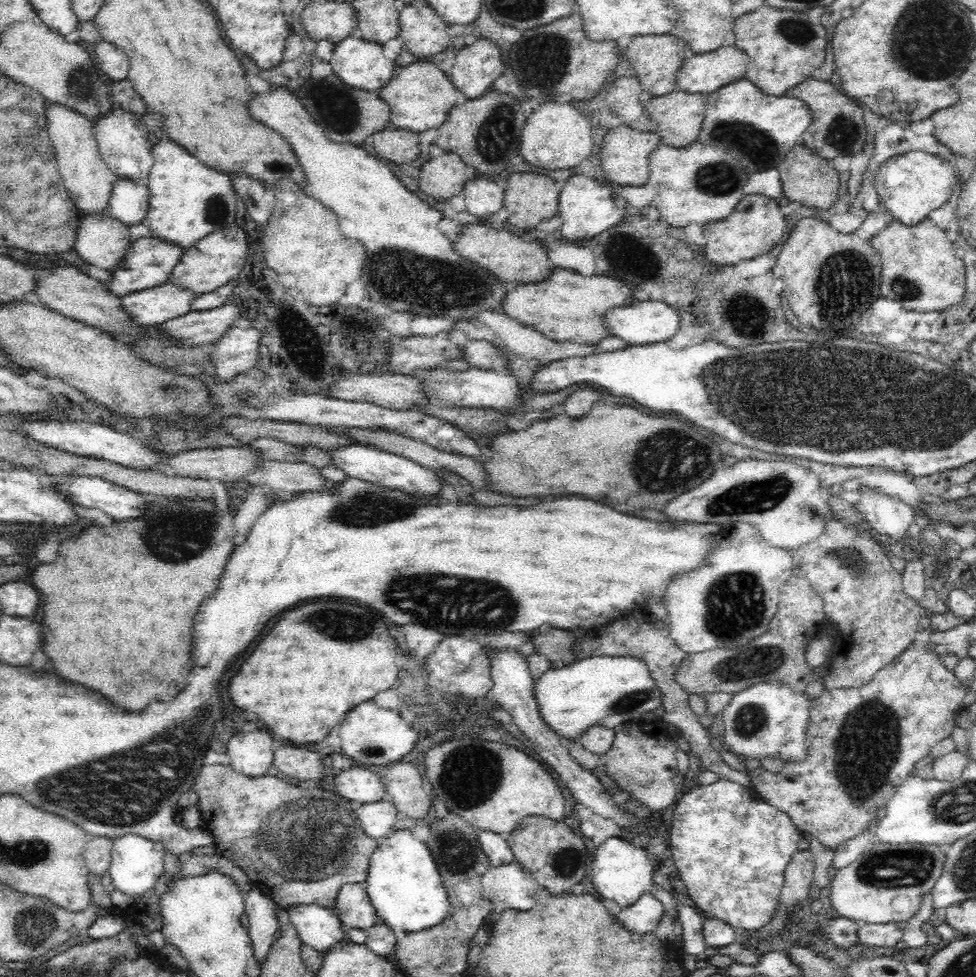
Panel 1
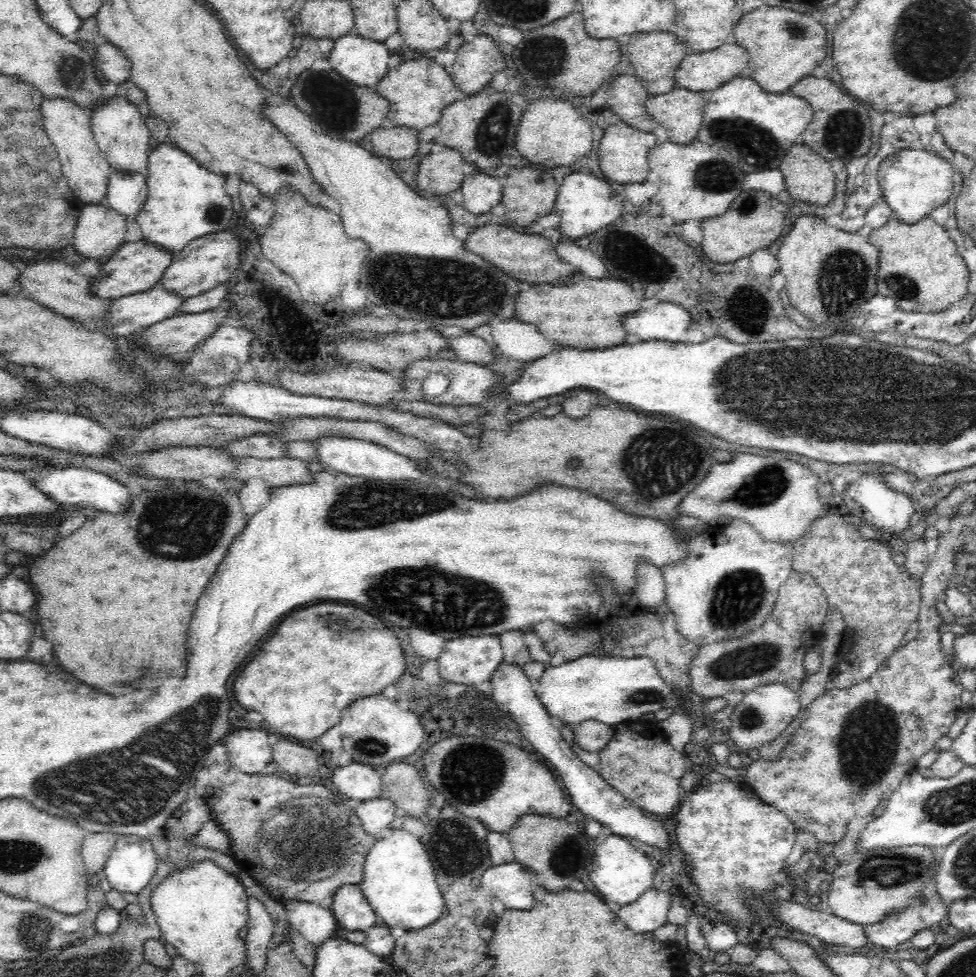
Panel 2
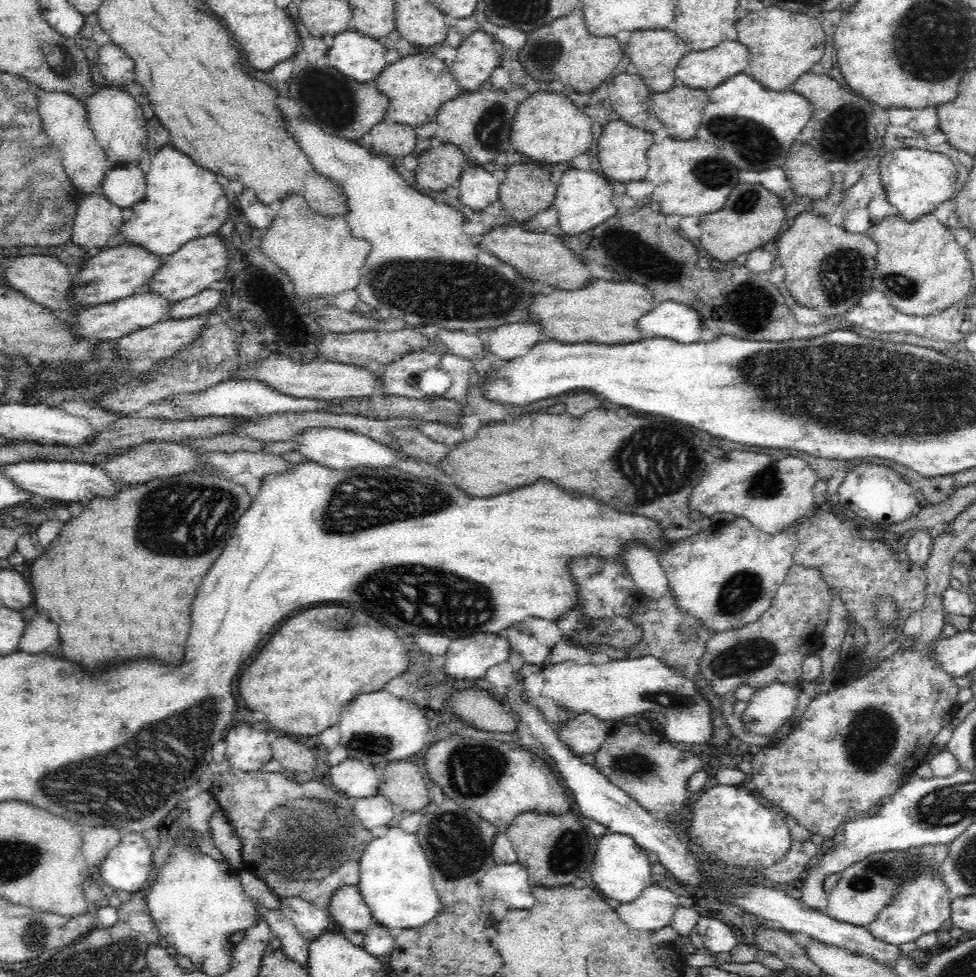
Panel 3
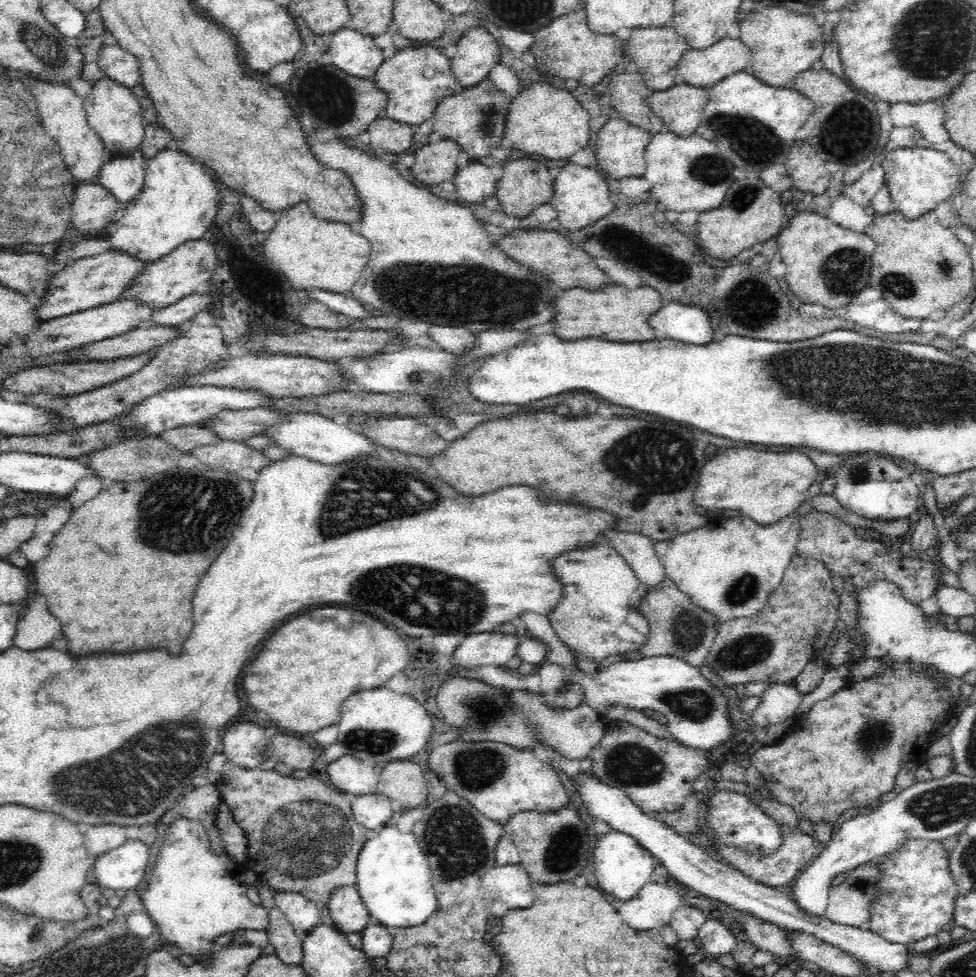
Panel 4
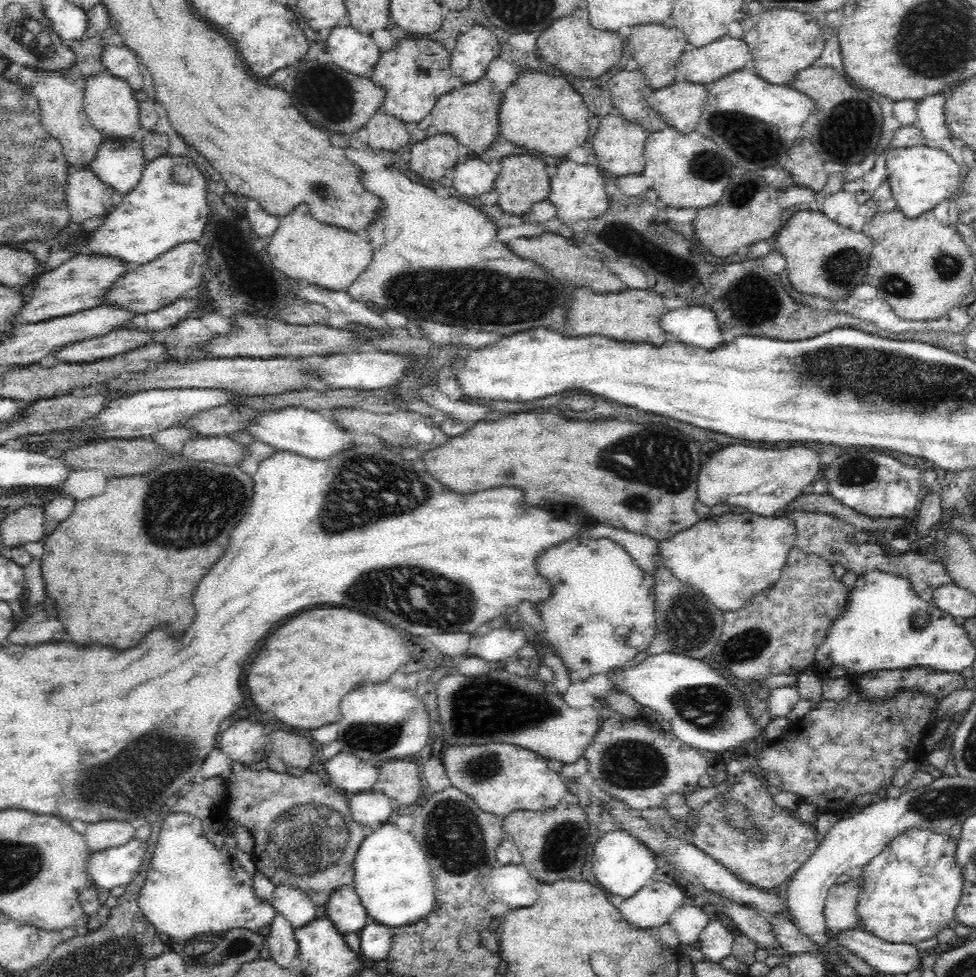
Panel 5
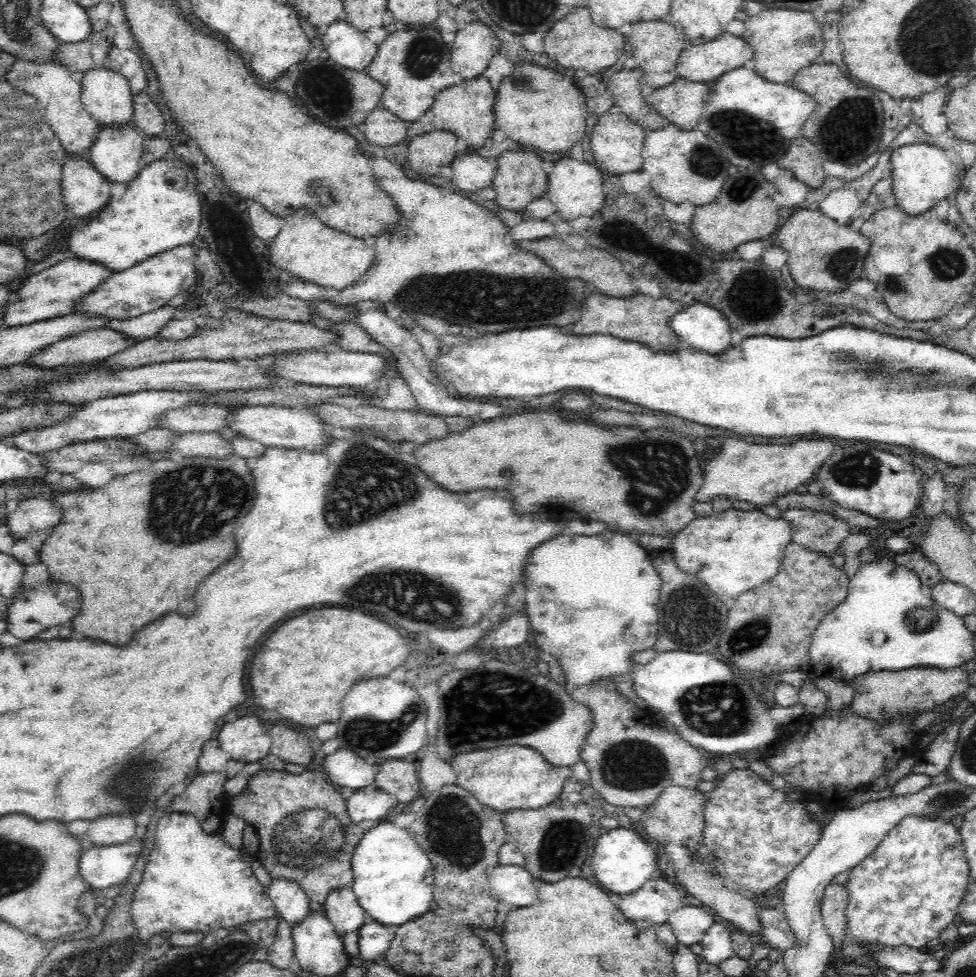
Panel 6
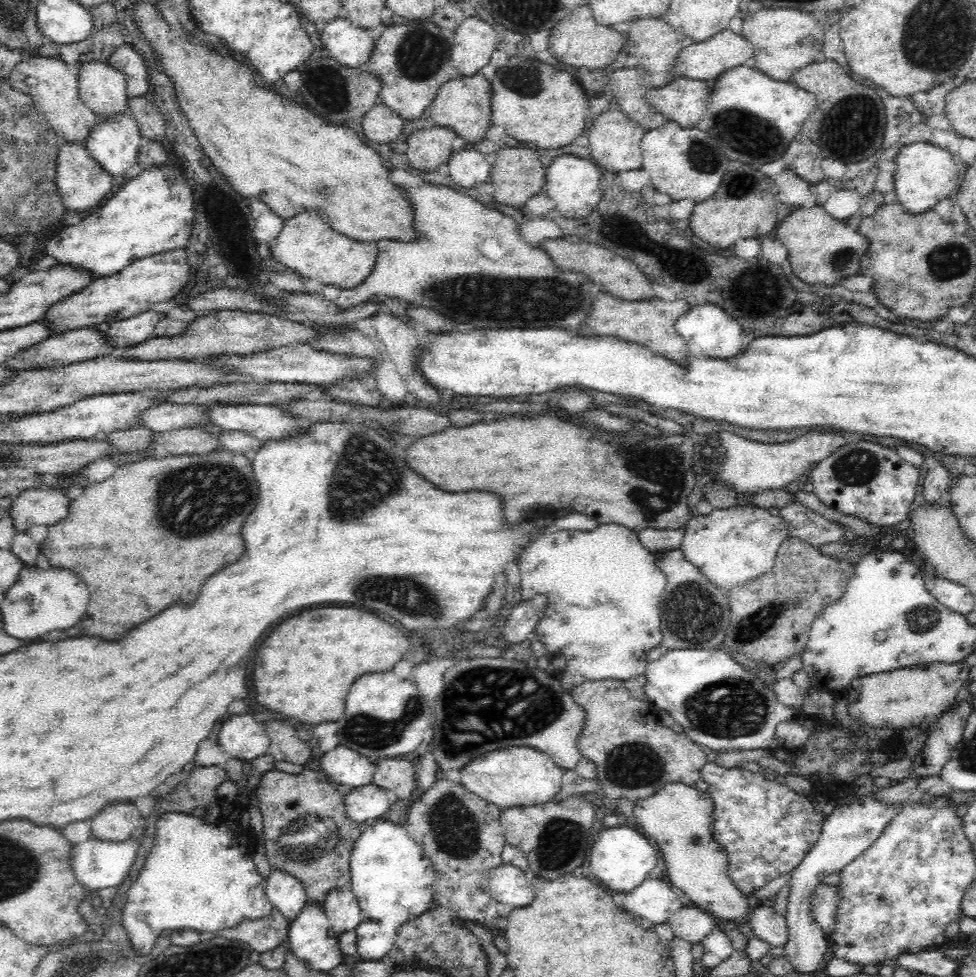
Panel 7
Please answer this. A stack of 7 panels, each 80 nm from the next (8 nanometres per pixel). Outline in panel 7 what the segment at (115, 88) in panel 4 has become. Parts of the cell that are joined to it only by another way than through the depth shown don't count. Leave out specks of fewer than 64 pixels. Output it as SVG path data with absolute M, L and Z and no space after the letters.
M89 61L79 68L79 95L96 118L127 114L127 80L124 73L106 62Z

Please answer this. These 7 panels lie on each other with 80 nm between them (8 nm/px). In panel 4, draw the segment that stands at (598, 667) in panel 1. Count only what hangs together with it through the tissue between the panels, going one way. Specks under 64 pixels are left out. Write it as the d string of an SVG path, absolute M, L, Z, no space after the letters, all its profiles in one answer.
M649 656L639 660L626 660L612 663L606 668L586 672L575 666L544 663L539 669L541 694L554 696L558 692L569 691L574 685L582 689L581 706L592 708L604 716L607 707L626 707L632 710L654 710L666 718L668 730L683 746L692 749L712 750L720 742L732 736L730 706L720 690L710 686L700 670L690 663L673 656Z

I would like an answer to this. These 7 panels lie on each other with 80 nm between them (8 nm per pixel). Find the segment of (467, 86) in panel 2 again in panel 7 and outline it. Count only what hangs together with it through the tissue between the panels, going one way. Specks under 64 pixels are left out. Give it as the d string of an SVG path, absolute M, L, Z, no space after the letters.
M468 18L462 26L457 26L451 40L451 65L461 76L474 76L488 64L498 46L498 34L484 20Z

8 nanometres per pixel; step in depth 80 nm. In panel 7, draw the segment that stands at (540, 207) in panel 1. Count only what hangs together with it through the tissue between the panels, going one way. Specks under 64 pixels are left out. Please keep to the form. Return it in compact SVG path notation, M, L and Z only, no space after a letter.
M507 147L496 152L497 159L491 168L489 182L495 188L493 197L498 204L506 204L515 208L522 208L526 201L544 191L546 184L546 169L534 147Z

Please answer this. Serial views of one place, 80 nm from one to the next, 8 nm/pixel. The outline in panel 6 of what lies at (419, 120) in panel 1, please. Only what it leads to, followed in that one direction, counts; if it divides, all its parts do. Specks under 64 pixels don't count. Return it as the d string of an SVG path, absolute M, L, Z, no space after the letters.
M432 28L394 32L378 46L376 56L368 65L366 74L383 87L380 107L407 123L416 122L431 110L436 95L450 85L459 85L463 78L452 70L451 49Z

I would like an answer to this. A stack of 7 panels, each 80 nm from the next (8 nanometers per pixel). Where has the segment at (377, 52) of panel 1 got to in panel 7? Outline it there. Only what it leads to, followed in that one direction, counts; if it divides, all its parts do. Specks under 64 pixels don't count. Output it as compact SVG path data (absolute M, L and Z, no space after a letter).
M337 17L326 22L325 27L321 41L329 56L348 68L365 69L375 47L374 40L362 28Z

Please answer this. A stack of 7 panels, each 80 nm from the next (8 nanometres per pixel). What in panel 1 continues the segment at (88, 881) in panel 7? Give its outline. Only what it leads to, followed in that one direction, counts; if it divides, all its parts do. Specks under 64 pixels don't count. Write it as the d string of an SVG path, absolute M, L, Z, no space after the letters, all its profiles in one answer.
M124 835L113 840L111 854L110 874L116 889L128 896L141 896L148 892L164 873L164 856L166 855L164 843L147 840L138 835Z

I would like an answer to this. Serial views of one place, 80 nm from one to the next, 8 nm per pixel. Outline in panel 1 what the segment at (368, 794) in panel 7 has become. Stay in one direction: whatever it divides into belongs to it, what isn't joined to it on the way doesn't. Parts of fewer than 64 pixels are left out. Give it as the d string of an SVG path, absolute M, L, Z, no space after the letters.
M389 799L355 806L354 811L363 831L369 837L381 841L396 832L393 825L400 815Z

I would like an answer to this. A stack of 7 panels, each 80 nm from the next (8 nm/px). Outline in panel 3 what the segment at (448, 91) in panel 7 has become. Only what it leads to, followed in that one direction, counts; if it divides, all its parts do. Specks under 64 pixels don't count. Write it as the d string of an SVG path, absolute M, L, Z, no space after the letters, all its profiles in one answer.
M490 81L484 82L474 92L463 92L452 100L445 101L438 109L435 123L435 137L442 144L456 145L467 160L468 166L483 166L505 152L511 140L511 124L517 113L517 103L508 97L503 89L492 86Z

